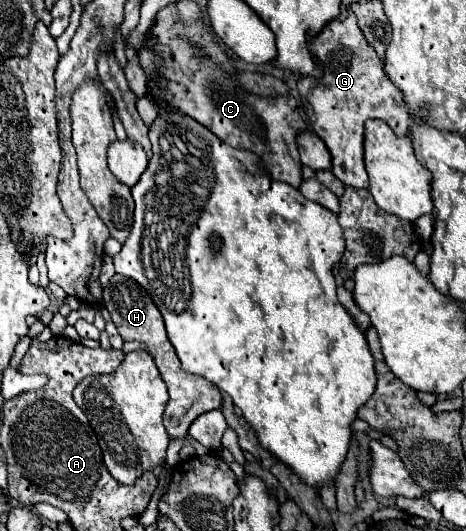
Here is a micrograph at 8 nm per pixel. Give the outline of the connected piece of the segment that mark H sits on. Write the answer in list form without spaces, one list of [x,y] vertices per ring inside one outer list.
[[[116,273],[110,279],[110,283],[104,287],[104,307],[110,311],[112,321],[114,321],[116,329],[124,341],[146,343],[146,347],[148,347],[150,355],[154,357],[156,367],[158,367],[158,371],[168,387],[168,393],[170,393],[170,401],[168,401],[166,411],[164,411],[164,427],[166,427],[170,439],[184,439],[190,423],[198,415],[212,411],[212,409],[218,409],[222,405],[222,393],[216,389],[216,385],[208,383],[208,379],[202,379],[202,377],[192,375],[192,373],[182,369],[180,359],[176,357],[172,343],[166,337],[164,321],[162,321],[158,307],[154,305],[150,295],[140,285],[136,285],[136,281]]]

